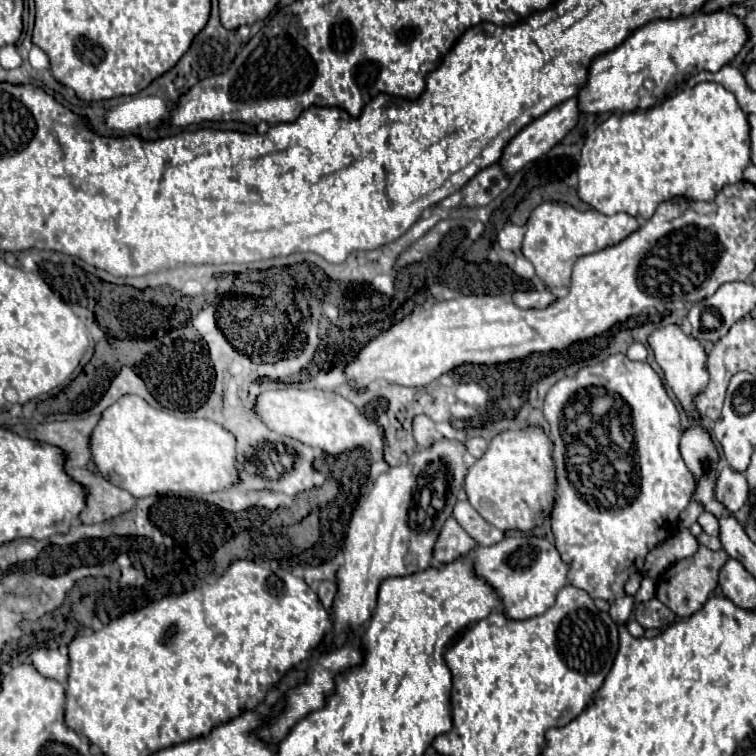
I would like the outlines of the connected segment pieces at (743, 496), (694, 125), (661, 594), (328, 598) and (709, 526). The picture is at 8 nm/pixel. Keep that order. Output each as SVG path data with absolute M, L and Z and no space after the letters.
M729 466L721 468L717 480L717 496L719 502L727 506L729 512L737 512L747 502L747 480L743 472L735 472Z
M701 82L693 88L680 90L653 108L629 114L611 114L605 122L601 122L583 144L581 162L577 166L577 192L583 202L607 216L627 212L635 218L649 220L657 206L673 196L687 196L689 200L713 200L713 196L725 184L743 180L743 170L749 162L751 142L745 112L739 108L735 96L721 84Z
M699 546L695 556L669 566L663 572L663 576L659 576L659 580L657 580L657 598L663 604L667 604L667 608L671 608L679 618L687 618L687 616L695 614L707 602L709 594L713 594L713 590L717 586L719 568L725 564L725 560L727 560L727 554L723 550L713 552L705 546Z
M321 582L319 590L317 590L317 594L319 594L319 600L321 600L321 604L323 604L327 610L329 610L329 608L331 608L331 604L333 604L335 592L337 592L337 586L335 586L335 582Z
M703 512L697 522L703 526L703 530L705 530L707 534L711 534L711 536L717 536L717 534L719 534L719 524L717 524L715 516L707 516L707 512Z

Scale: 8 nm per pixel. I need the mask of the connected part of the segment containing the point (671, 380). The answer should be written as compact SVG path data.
M667 324L663 328L653 330L649 334L647 342L649 342L649 346L651 346L653 354L655 354L657 364L665 372L667 386L675 392L675 396L679 398L681 406L685 410L689 410L693 418L697 418L699 414L695 412L695 408L691 408L691 396L695 396L695 392L701 392L707 386L707 380L709 380L707 364L705 364L707 362L707 354L705 354L703 344L697 338L693 338L691 334L687 334L683 330L683 326L677 326L677 324Z

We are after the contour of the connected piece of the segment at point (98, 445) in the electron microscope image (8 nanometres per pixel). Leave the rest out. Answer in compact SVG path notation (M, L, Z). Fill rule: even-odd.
M135 394L121 396L101 414L97 426L89 436L89 448L91 448L91 460L97 466L99 474L117 488L125 488L135 498L145 498L152 494L171 497L185 492L217 492L235 484L237 480L235 436L231 436L231 432L227 432L223 426L211 420L175 418L167 412L149 406L143 398Z

